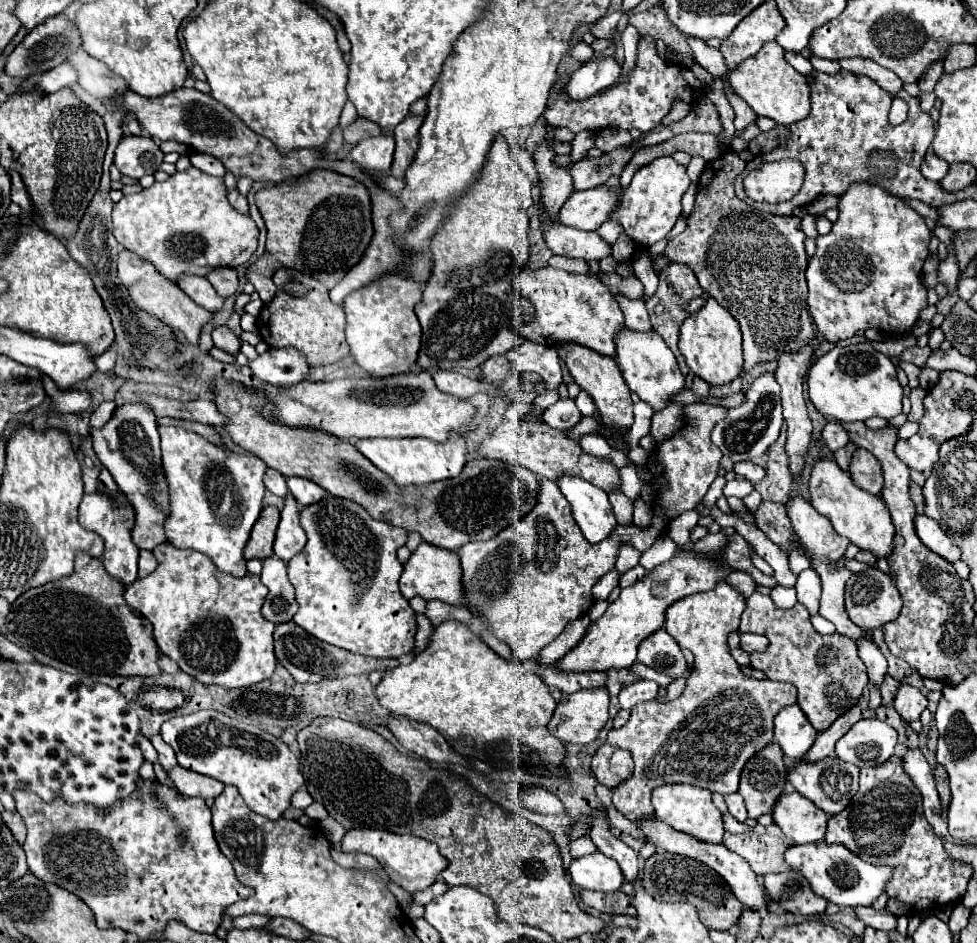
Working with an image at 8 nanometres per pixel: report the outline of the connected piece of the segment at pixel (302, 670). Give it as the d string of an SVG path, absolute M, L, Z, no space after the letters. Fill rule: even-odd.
M292 620L276 626L274 650L276 650L278 662L294 676L296 682L320 682L320 680L344 678L344 676L350 676L350 674L370 674L374 670L392 670L392 668L398 666L398 660L370 658L370 656L354 654L354 652L348 652L344 648L320 642L318 638L310 636L304 628L294 624Z

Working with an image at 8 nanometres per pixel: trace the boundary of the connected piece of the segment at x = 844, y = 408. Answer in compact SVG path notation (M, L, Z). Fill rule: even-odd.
M860 342L860 344L850 344L850 346L836 346L828 354L820 356L816 364L810 366L808 370L808 396L814 402L814 408L830 420L836 422L856 422L856 420L868 420L872 416L880 418L894 418L902 412L902 386L896 378L896 366L890 362L888 356L878 352L870 342Z

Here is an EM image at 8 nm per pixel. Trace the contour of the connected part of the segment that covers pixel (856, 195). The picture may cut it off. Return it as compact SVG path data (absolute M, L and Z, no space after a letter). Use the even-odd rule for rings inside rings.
M860 182L860 184L850 186L840 196L840 202L838 202L838 220L832 222L832 230L826 236L816 236L816 254L810 258L810 264L808 264L808 270L806 270L806 280L808 280L808 306L810 306L810 314L812 314L814 322L818 324L818 332L828 342L838 342L838 340L844 340L844 338L852 338L858 330L864 332L866 328L876 328L876 330L880 330L886 336L910 332L910 328L918 320L920 310L924 306L928 306L928 302L926 302L926 288L920 282L920 270L924 266L924 260L928 258L928 242L930 242L930 230L928 230L924 218L916 210L912 210L902 198L886 192L880 186L868 184L868 182Z

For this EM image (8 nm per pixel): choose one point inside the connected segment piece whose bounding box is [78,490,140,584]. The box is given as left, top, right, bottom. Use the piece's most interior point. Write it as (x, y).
(113, 518)

